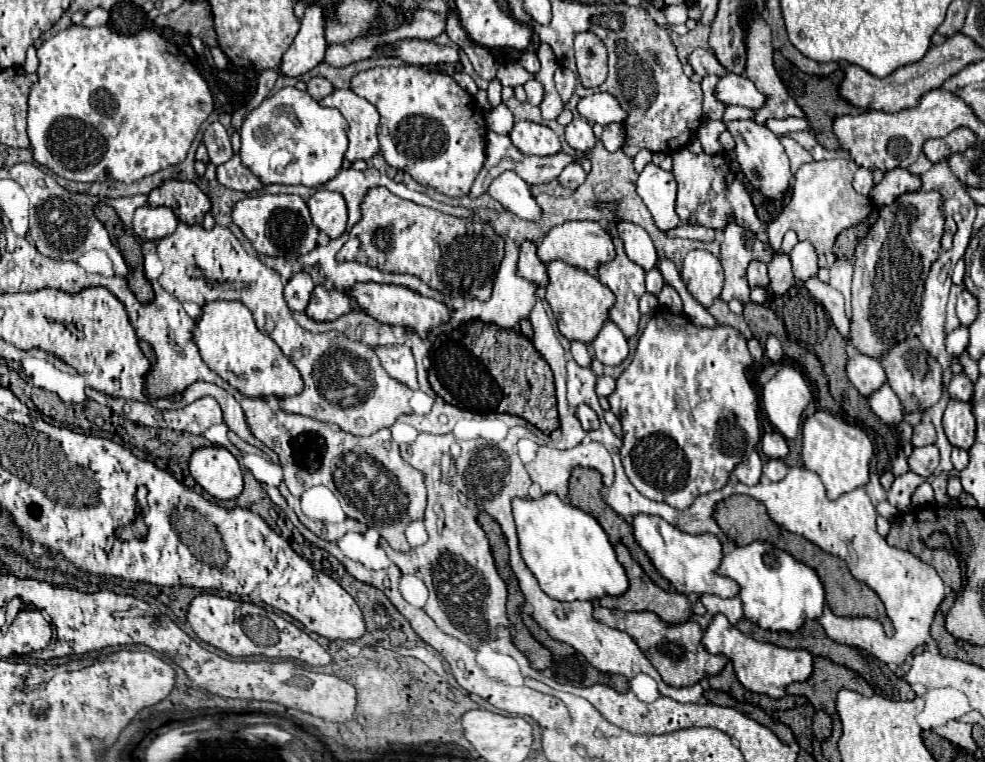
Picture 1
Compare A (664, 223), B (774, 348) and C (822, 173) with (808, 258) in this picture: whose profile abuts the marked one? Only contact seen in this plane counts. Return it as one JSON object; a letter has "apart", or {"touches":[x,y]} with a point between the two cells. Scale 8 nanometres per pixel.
{"A":"apart","B":"apart","C":{"touches":[810,244]}}

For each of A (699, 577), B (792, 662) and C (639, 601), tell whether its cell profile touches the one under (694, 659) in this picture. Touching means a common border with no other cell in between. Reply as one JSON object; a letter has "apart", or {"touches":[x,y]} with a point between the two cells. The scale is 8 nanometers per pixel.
{"A":"apart","B":{"touches":[711,652]},"C":{"touches":[643,610]}}

